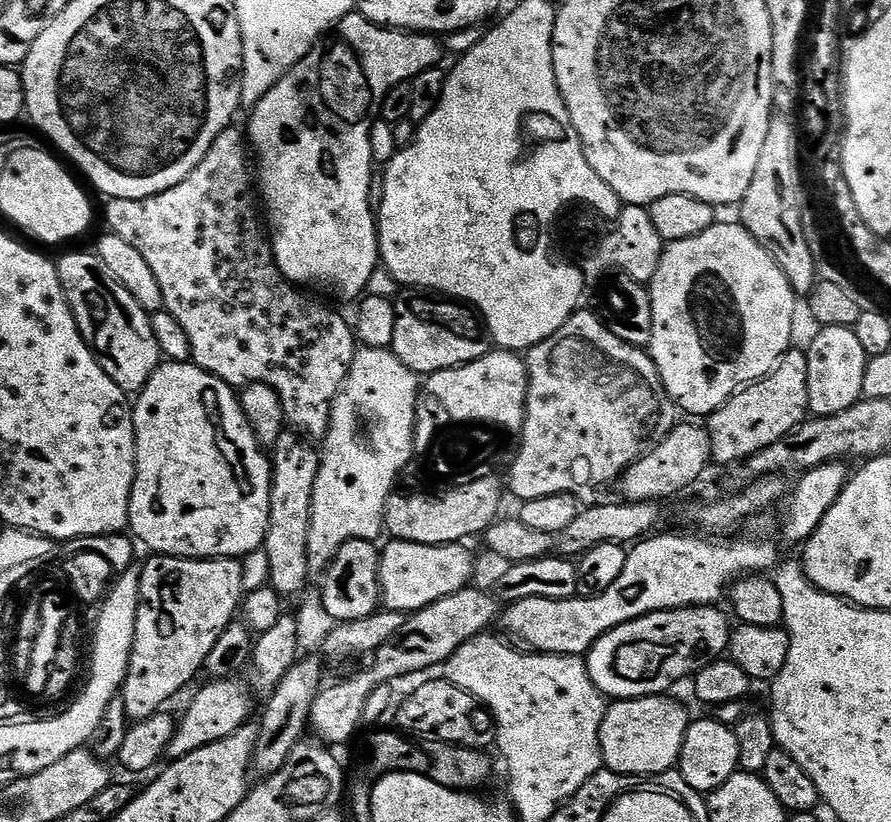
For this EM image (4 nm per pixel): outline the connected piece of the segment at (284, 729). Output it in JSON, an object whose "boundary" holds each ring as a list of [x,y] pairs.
{"boundary":[[[297,659],[296,665],[285,674],[282,682],[277,684],[276,689],[267,697],[268,705],[264,708],[264,717],[260,720],[260,728],[258,727],[259,735],[256,738],[256,749],[252,751],[251,771],[255,775],[257,772],[257,777],[273,776],[278,770],[282,770],[282,766],[287,764],[290,754],[294,751],[296,745],[305,739],[304,728],[306,732],[308,714],[312,709],[314,698],[319,694],[322,687],[322,681],[320,681],[322,672],[318,661],[304,659]]]}

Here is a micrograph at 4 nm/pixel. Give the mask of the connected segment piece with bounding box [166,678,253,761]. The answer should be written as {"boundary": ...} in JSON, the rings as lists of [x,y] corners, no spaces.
{"boundary":[[[240,678],[211,679],[208,685],[189,702],[184,717],[182,715],[179,717],[176,733],[168,747],[167,759],[180,760],[202,746],[213,744],[227,736],[235,736],[241,728],[245,727],[249,723],[248,715],[252,712],[253,693],[245,681],[244,684]]]}

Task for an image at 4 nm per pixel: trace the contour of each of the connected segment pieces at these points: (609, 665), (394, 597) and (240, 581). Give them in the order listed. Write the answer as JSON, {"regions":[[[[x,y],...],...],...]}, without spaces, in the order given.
{"regions":[[[[705,606],[652,612],[599,636],[586,653],[588,673],[594,686],[613,701],[633,700],[659,696],[672,690],[668,688],[679,680],[695,677],[728,651],[730,623],[720,610],[716,606]]],[[[393,539],[387,543],[380,554],[380,603],[387,611],[415,614],[473,583],[476,560],[467,543],[419,544]]],[[[152,554],[147,557],[149,560],[142,564],[140,568],[140,597],[138,598],[138,610],[136,611],[136,629],[134,630],[134,642],[132,643],[132,653],[128,659],[128,673],[124,679],[124,685],[120,687],[118,699],[122,702],[124,712],[129,721],[135,722],[150,718],[154,713],[161,711],[164,704],[171,696],[176,696],[196,675],[201,675],[206,658],[210,650],[214,650],[214,642],[222,638],[222,634],[237,619],[240,605],[246,595],[244,588],[244,568],[239,559],[229,558],[226,560],[187,560],[184,556],[161,556]]]]}

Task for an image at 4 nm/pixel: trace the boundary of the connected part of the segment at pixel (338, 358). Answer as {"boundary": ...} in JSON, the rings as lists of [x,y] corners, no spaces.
{"boundary":[[[229,126],[214,138],[208,153],[190,170],[190,174],[178,186],[166,190],[157,196],[142,198],[141,200],[113,200],[109,199],[108,204],[108,224],[111,235],[126,238],[142,258],[146,258],[146,263],[150,265],[150,270],[154,270],[154,275],[158,277],[158,286],[162,286],[162,298],[167,312],[174,314],[178,318],[178,323],[182,330],[186,330],[186,338],[190,338],[190,350],[192,351],[191,363],[197,364],[202,370],[222,378],[234,390],[246,387],[248,384],[265,384],[270,386],[278,394],[278,398],[284,407],[284,419],[297,433],[305,437],[316,436],[322,438],[328,433],[328,415],[332,409],[334,398],[339,394],[340,387],[348,377],[348,368],[352,365],[352,360],[358,351],[358,341],[354,335],[354,328],[348,324],[332,308],[327,308],[324,304],[319,304],[316,300],[311,300],[309,293],[298,290],[297,285],[290,284],[288,279],[280,273],[276,265],[276,259],[272,256],[272,245],[265,229],[262,227],[262,216],[256,213],[257,197],[254,195],[254,180],[247,176],[248,156],[250,160],[250,148],[246,143],[246,132],[243,127]]]}

